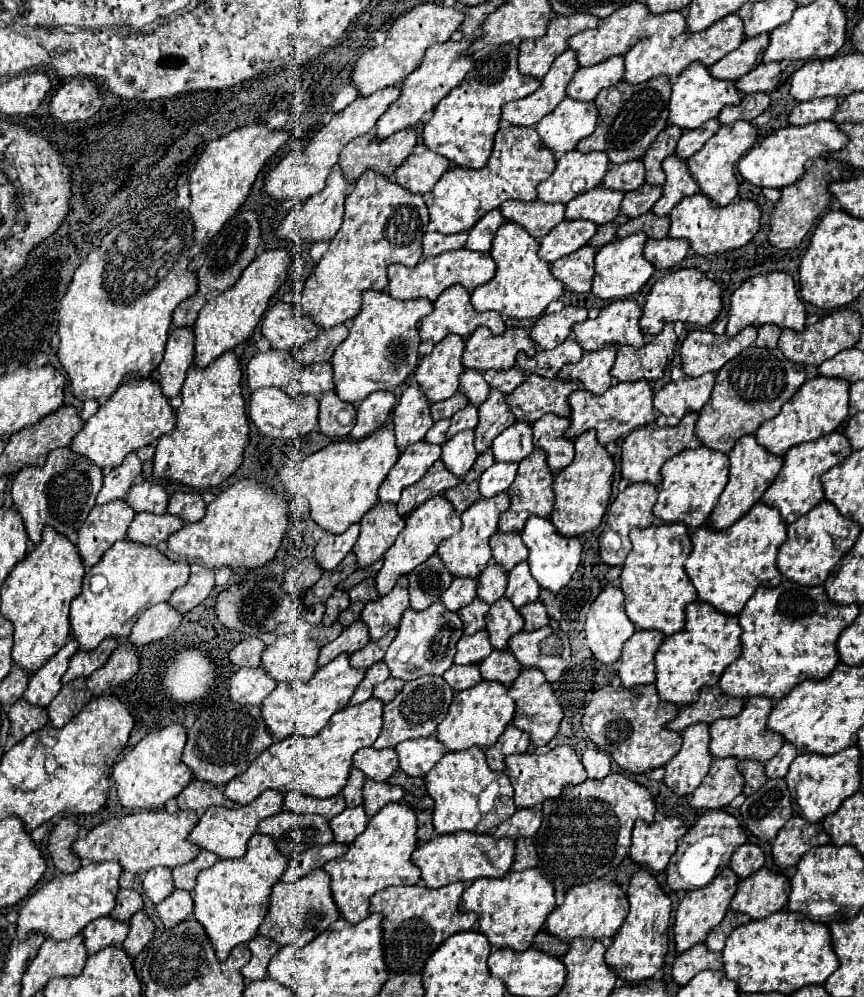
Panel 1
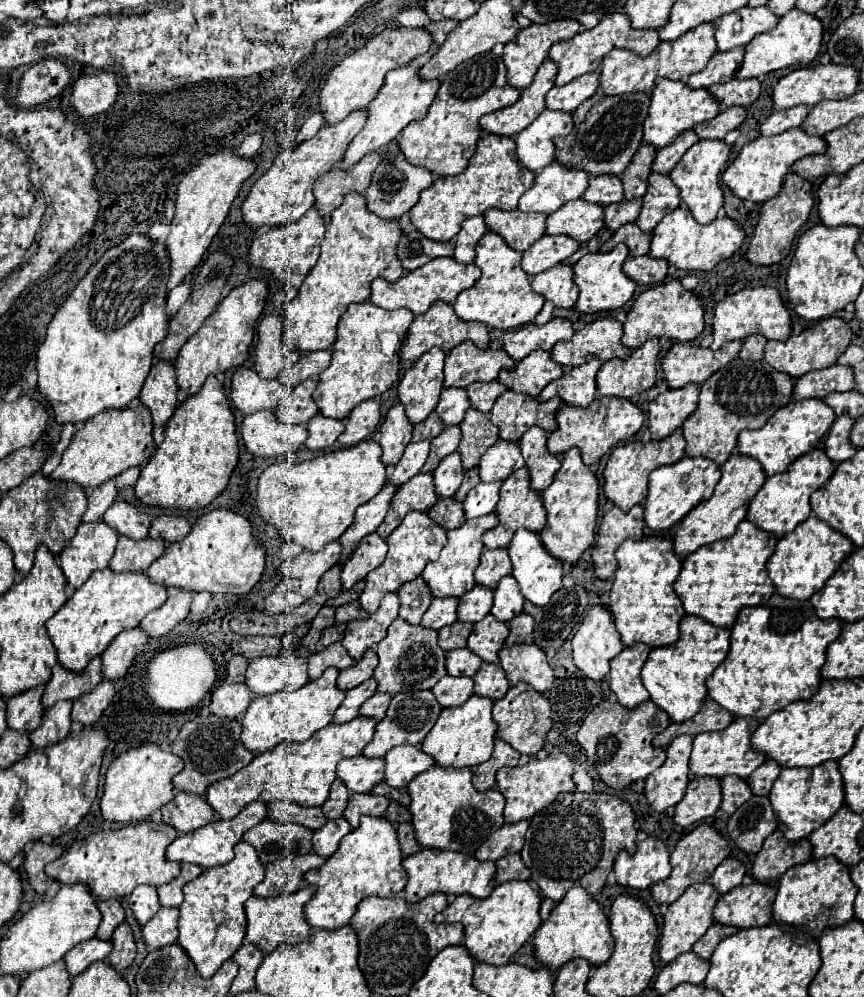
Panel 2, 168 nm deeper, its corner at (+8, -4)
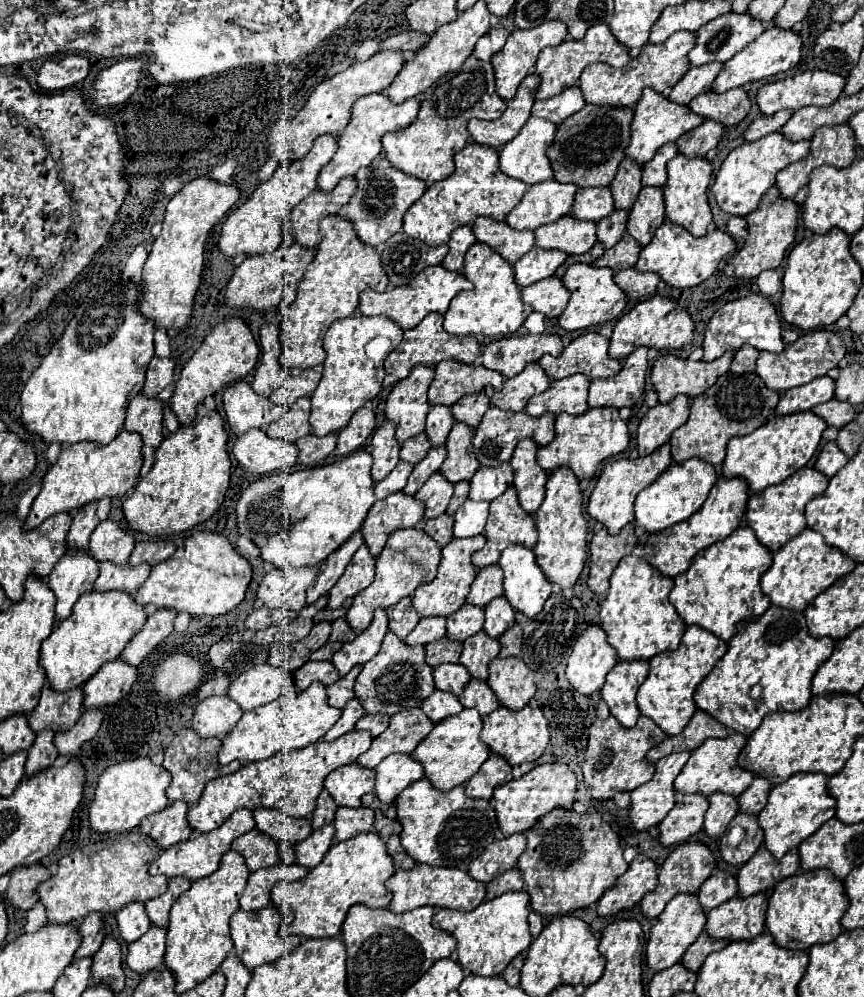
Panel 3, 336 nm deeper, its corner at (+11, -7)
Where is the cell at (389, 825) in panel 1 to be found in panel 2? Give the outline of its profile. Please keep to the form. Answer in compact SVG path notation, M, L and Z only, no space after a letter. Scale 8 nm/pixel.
M362 817L360 825L342 839L338 851L322 867L308 871L304 881L316 887L314 897L304 909L306 923L316 929L346 927L364 897L400 897L408 877L402 867L396 829L384 817Z

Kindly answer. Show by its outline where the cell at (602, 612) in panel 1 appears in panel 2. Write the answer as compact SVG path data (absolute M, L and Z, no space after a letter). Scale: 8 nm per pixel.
M592 607L572 637L572 659L578 671L592 681L602 681L608 675L610 661L622 649L612 615L606 607Z

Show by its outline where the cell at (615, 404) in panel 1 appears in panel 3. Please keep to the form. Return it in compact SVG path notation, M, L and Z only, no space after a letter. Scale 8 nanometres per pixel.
M589 408L579 416L559 414L555 422L555 440L547 446L541 446L537 452L537 462L543 470L551 472L561 466L569 466L579 480L591 478L597 472L597 466L623 452L629 446L629 428L621 420L617 408Z

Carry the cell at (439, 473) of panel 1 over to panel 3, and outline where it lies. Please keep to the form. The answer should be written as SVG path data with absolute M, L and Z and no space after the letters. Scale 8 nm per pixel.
M395 492L375 502L363 522L365 544L373 556L379 556L387 536L397 528L411 528L423 522L425 504L405 492Z

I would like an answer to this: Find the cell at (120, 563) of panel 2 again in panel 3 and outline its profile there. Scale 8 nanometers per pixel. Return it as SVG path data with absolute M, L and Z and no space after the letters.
M103 562L99 566L99 578L95 580L95 590L99 592L127 590L129 594L135 594L137 588L147 580L149 572L151 572L151 564L147 562L141 562L139 566Z

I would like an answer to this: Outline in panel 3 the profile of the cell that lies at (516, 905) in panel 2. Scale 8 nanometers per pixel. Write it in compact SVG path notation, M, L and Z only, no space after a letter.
M507 892L499 898L479 904L475 910L461 912L441 908L433 916L433 926L451 932L457 938L457 962L467 968L471 974L479 976L497 976L507 964L531 944L529 924L529 894L527 892Z

